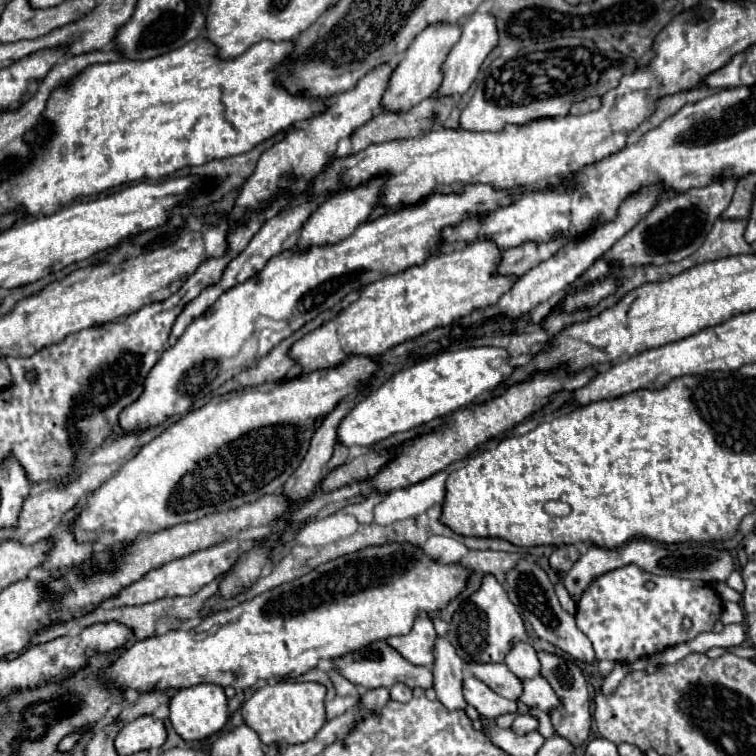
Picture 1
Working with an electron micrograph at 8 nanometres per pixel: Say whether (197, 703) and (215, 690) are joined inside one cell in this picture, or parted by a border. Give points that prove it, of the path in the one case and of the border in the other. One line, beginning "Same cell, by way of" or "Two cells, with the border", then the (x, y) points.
Same cell, by way of (199, 708), (215, 702)

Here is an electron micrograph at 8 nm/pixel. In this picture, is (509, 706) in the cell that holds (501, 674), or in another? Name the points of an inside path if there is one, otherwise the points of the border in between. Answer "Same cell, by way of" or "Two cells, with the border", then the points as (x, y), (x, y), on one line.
Two cells, with the border (469, 675), (483, 681), (495, 693), (517, 702)

